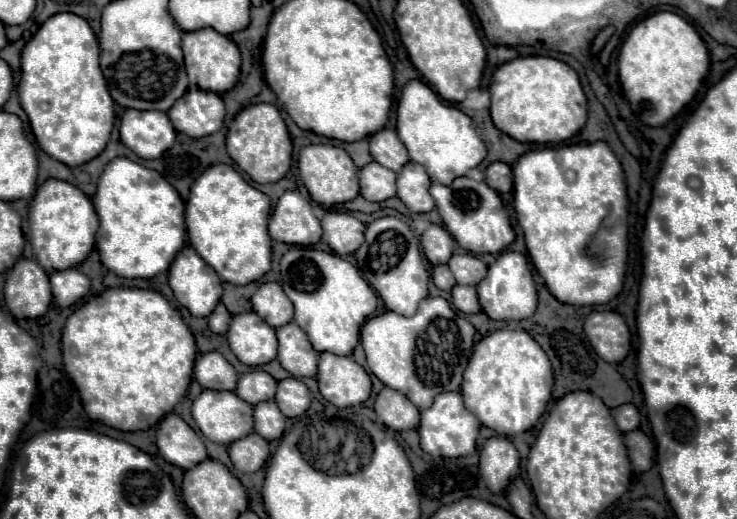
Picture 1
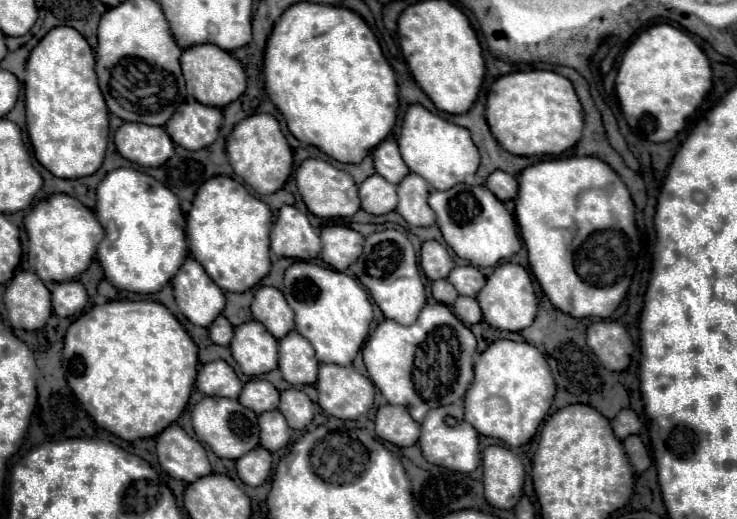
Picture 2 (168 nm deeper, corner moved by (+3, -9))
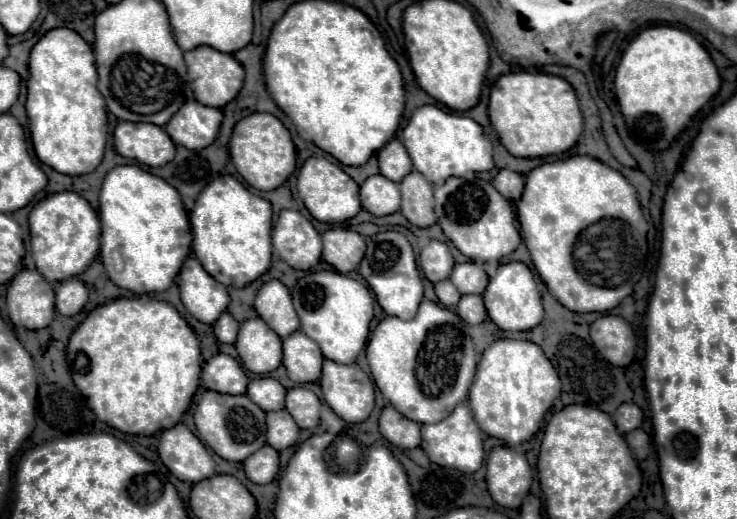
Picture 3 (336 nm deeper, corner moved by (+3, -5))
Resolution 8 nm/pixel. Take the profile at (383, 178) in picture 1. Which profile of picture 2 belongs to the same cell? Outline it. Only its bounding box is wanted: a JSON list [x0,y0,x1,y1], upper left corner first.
[360,175,396,215]

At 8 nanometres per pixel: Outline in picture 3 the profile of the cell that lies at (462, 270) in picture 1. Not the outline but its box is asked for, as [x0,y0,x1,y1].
[450,261,488,295]

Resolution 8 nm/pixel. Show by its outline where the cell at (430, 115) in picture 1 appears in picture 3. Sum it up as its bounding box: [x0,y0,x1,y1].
[402,105,494,185]

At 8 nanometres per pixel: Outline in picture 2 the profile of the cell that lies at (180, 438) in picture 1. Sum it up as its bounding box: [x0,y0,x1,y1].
[156,425,210,483]

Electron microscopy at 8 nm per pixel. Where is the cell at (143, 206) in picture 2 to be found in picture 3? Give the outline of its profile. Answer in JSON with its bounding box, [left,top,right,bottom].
[98,165,190,293]

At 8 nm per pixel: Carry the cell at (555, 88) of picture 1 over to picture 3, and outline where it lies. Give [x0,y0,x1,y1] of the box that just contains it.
[488,73,582,157]

